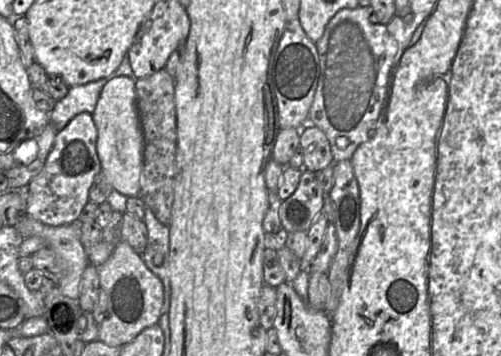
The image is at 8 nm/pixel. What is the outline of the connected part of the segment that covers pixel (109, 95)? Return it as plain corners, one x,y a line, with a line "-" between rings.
127,76
109,80
92,113
97,128
97,155
113,188
126,197
139,197
143,167
144,136
136,107
135,79

